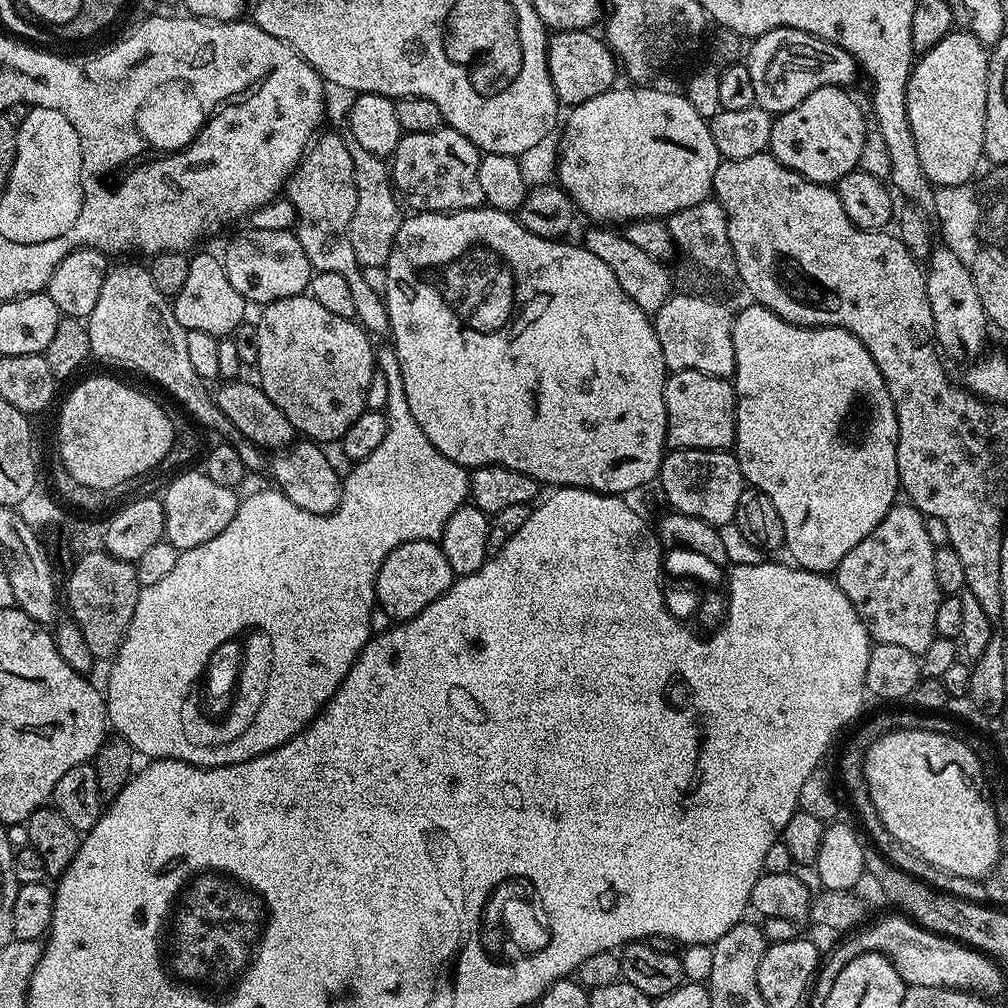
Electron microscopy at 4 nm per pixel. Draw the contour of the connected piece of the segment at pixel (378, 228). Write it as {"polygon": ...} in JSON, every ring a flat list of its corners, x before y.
{"polygon":[[343,127,340,135,346,142,346,150,349,151,350,160,354,165,355,192,358,194,358,202,355,203,354,214,350,220,350,246,353,247,357,267,364,270,378,267,381,269,387,265,393,250,394,238,397,237,404,219,391,182,390,168,383,157,363,149,348,127]]}

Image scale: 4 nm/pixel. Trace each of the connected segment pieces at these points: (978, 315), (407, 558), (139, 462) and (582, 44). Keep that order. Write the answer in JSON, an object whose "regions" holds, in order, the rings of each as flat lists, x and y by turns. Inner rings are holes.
{"regions":[[[936,246,932,248,931,256,926,261,926,275,930,310,934,314,936,323,936,342,939,351,945,357,953,356,956,360,975,362,981,359,985,351,984,339,988,336,990,325,986,310,982,310,978,290,974,286,971,267,960,261,960,256,954,249]],[[411,540,402,542,382,562,376,575,376,602,379,608,386,610,394,622,403,622,414,618,430,602,434,602,452,585,454,577,450,562,436,540]],[[108,376,82,381,60,408,60,460,64,463,61,465,82,486,109,488,118,486,118,482,135,481,136,476,151,468,159,469,175,437,176,431,163,407,160,409,146,393]],[[575,28,565,32,553,31,548,38,548,69,554,82,556,99,564,106,575,106,608,92,617,83,618,61,612,49,595,31]]]}

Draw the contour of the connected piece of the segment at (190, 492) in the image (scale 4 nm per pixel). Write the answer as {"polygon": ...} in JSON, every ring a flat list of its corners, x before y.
{"polygon":[[184,470,173,475,176,477,169,482,168,489,162,493,164,539,180,552,190,550,194,546,202,546,202,542,210,542,210,538,216,538,218,534,222,534,222,530,234,518,241,502,237,489,213,482,202,470,188,471,192,470]]}

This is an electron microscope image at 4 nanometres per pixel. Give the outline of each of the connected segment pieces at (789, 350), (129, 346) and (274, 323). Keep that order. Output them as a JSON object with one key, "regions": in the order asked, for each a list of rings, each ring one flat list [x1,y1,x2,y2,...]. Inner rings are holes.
{"regions":[[[749,303,749,308,735,313,732,321,732,337,734,338,734,358,736,371,734,387,736,389,736,439,734,455,740,473,751,487,762,490,770,502,774,502,774,510,778,510,778,518,782,518,784,531,784,548,793,556,795,567,805,568,807,572,821,574,835,573,837,566,886,518,886,514,897,503,901,491,898,474,898,418,896,407,890,398,890,390,886,390,886,382,882,378,880,368,874,362,870,350,862,346,862,342,854,334,844,328,803,328,797,324,787,324,778,314,761,304]],[[120,264,111,269,102,282,102,291,98,293,98,303,86,317,92,356,101,356,104,360,113,360,116,364,125,364,128,368,137,368,144,376,149,376,156,384,161,384,175,403,188,413,197,425,205,424,217,432,217,437,227,443,234,444,241,456,245,469,249,473,265,467,261,449,243,439,236,428,222,414,216,404,215,395,209,385,198,374,194,374,194,366,186,351,186,329,174,318,169,297,161,294,154,286,148,270,142,270,136,264],[209,388,209,392,208,392]],[[310,294,291,296,265,304,259,309,260,320,255,321,258,334,258,358,255,367,260,368,258,383,264,392,290,418,293,428,301,437,313,442,324,440,343,441,346,430,366,411,366,394,372,381,372,373,378,364,372,357,369,333,355,319,338,318,326,310]]]}

